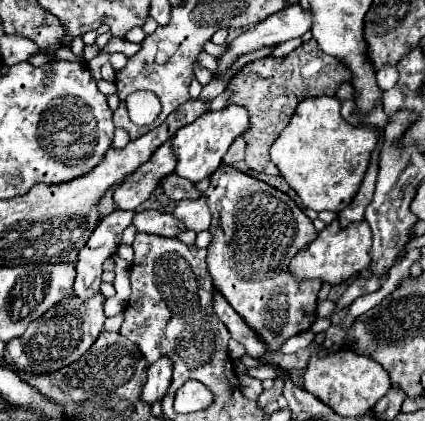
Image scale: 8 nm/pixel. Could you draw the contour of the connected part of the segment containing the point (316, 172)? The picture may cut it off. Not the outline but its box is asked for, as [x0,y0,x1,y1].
[271,97,379,211]

